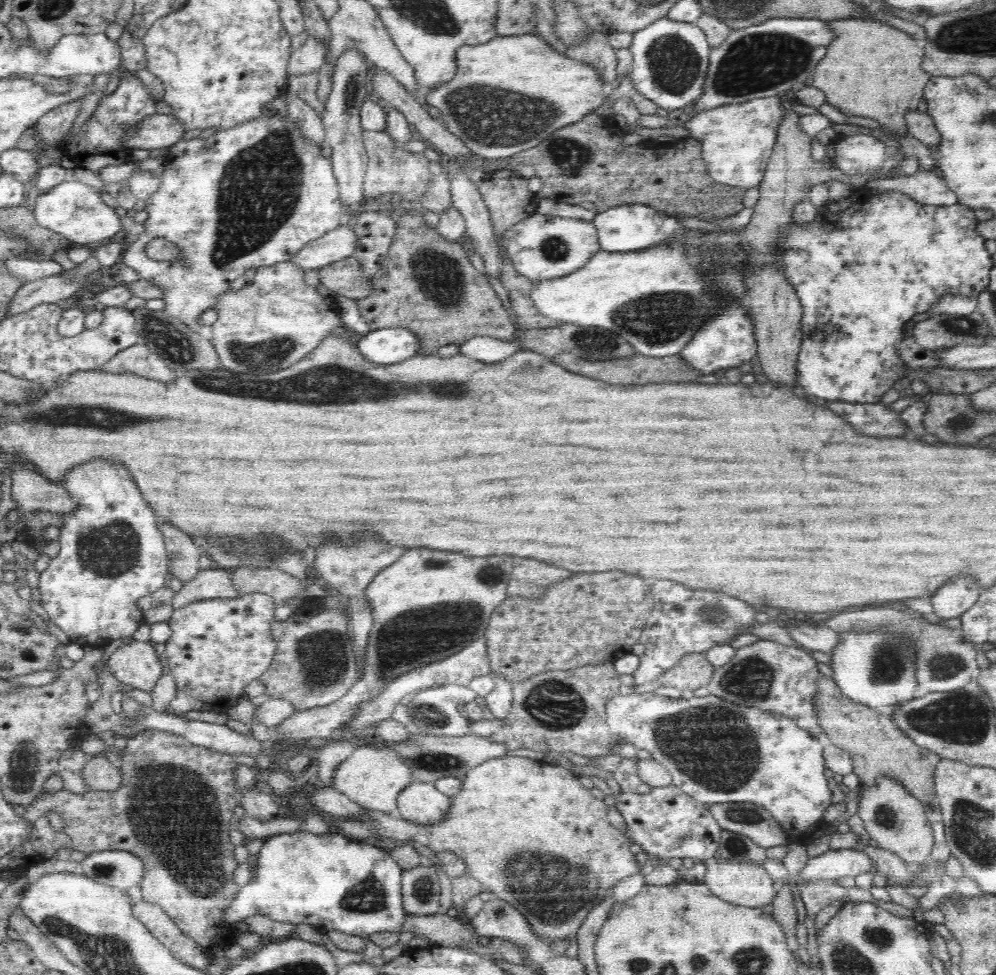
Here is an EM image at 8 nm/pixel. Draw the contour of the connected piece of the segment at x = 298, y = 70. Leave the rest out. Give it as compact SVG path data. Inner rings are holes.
M309 36L308 40L300 48L291 52L286 68L288 74L306 75L318 71L325 64L326 54L325 44Z

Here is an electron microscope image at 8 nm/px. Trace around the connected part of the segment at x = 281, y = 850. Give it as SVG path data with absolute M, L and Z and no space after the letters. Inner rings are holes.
M302 829L267 838L259 854L256 876L239 888L239 893L227 906L223 914L225 924L232 925L248 916L261 914L276 922L310 924L321 932L340 931L365 938L375 932L402 932L406 914L401 895L403 870L383 849L346 840L338 832L318 835Z

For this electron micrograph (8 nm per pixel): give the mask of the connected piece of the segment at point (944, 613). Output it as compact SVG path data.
M958 576L956 580L944 584L940 592L932 596L933 613L945 620L961 617L979 600L980 592L972 578Z

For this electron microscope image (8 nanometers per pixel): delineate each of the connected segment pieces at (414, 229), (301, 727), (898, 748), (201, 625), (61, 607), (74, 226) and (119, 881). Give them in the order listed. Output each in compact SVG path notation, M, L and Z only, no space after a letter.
M408 210L398 220L396 235L381 264L380 274L371 277L371 293L355 299L370 331L386 327L402 327L416 333L420 339L420 355L436 354L440 346L461 345L474 337L492 337L510 341L516 334L515 325L502 305L502 300L488 283L484 272L476 270L460 242L440 237L437 228L426 226L423 212Z
M408 550L396 564L374 577L366 590L374 628L368 640L362 678L334 702L312 710L298 710L292 718L272 728L271 740L291 740L288 752L294 753L310 738L326 738L356 718L360 703L379 695L402 673L453 656L481 638L494 610L508 598L512 566L512 556L470 558L458 552Z
M820 674L817 687L814 705L825 741L846 751L856 764L870 764L868 770L854 772L861 783L874 786L878 777L890 777L902 783L925 807L938 807L934 773L941 759L939 754L918 746L888 716L844 696L831 677Z
M244 594L240 598L200 600L184 608L174 609L168 620L172 637L164 644L161 661L166 662L175 678L178 690L169 702L170 712L182 717L187 711L227 713L242 698L244 688L252 680L260 679L270 668L277 654L277 643L270 631L275 622L277 604L266 594Z
M90 460L88 464L80 464L80 466L72 468L72 472L68 472L68 476L64 478L62 486L74 500L77 500L77 507L69 513L62 514L64 524L60 528L61 533L58 540L60 550L55 558L51 558L48 568L39 575L39 583L36 585L40 590L40 598L42 599L40 605L48 613L50 621L66 634L71 643L82 647L94 646L94 649L102 649L98 642L110 642L132 636L138 630L138 627L147 624L145 616L137 609L137 601L141 596L149 596L164 587L164 582L170 577L169 558L166 543L164 543L164 534L158 530L158 522L156 522L156 516L154 516L152 508L148 508L148 502L144 500L142 492L138 490L138 486L134 484L134 480L130 478L130 474L124 466L118 466L118 464L108 462L108 460Z
M66 180L40 193L36 197L33 210L40 227L50 229L68 241L78 244L99 243L101 240L115 239L122 229L120 215L100 199L99 192L87 184Z
M117 850L91 852L75 870L76 874L84 874L104 886L118 887L123 891L140 885L144 871L146 870L140 858L128 851Z

